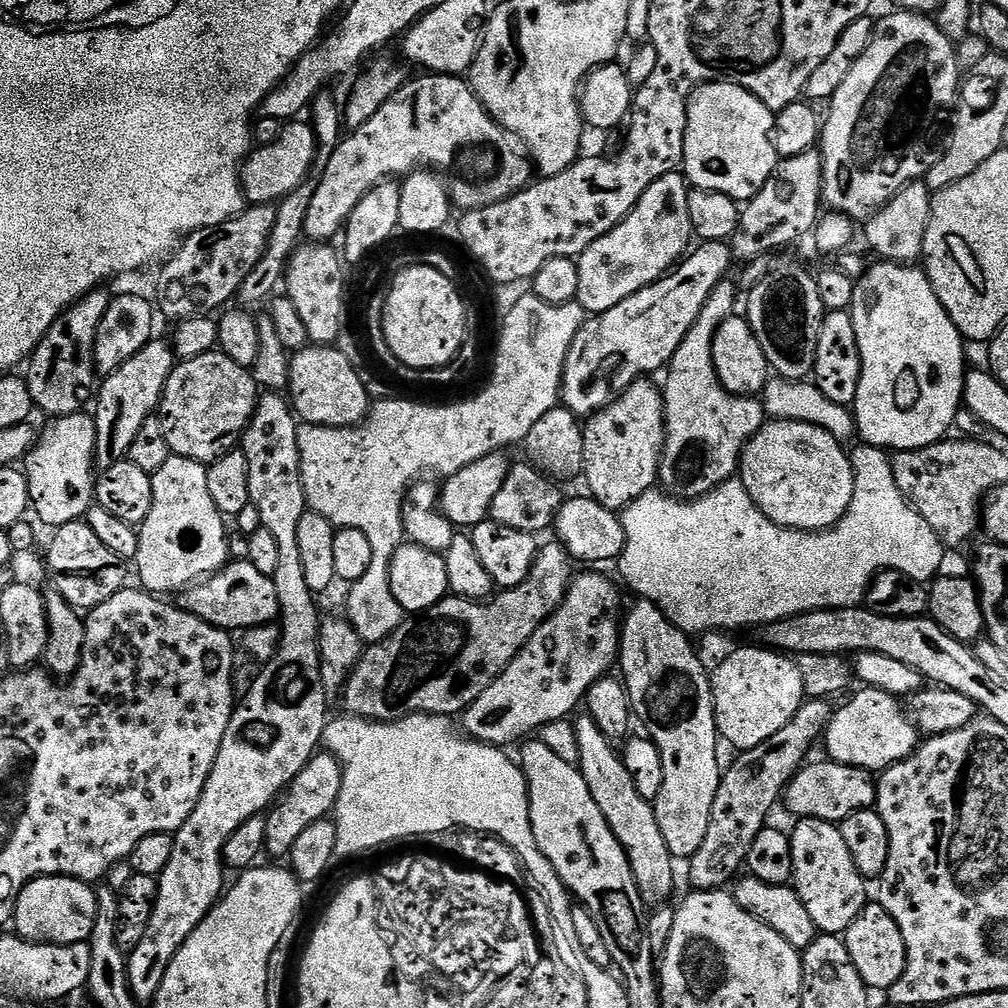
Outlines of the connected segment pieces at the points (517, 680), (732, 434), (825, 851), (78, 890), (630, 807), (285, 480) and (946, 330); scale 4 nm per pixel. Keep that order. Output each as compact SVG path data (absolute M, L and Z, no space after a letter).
M600 572L573 575L568 593L564 595L564 601L557 606L554 614L546 618L546 622L542 622L538 630L534 630L534 634L522 646L520 653L505 666L499 678L486 686L479 698L464 709L462 728L471 739L481 740L483 744L516 746L539 733L547 724L569 719L577 711L575 708L579 704L581 707L590 686L594 686L594 682L613 671L620 654L622 607L620 608L620 592L616 589L617 581L613 580Z
M731 279L723 280L706 298L706 306L702 306L702 314L686 330L686 338L682 338L682 346L674 350L674 358L668 364L666 375L662 380L664 394L664 425L666 426L666 438L664 439L664 453L660 459L660 475L658 484L663 491L677 500L697 500L707 492L713 492L720 484L733 479L737 475L740 466L740 455L750 442L750 438L766 422L766 413L763 403L755 396L736 396L727 392L714 370L714 334L722 322L726 322L729 316L737 311L736 288Z
M801 819L796 829L791 829L794 870L791 883L796 893L814 918L814 926L820 934L843 934L858 918L858 914L870 903L866 878L846 846L839 827L831 820Z
M40 876L31 880L18 894L16 899L16 915L14 932L26 940L34 940L38 944L83 944L94 930L94 922L98 914L96 905L97 889L87 880L75 880L73 876Z
M580 715L574 720L580 758L578 767L590 788L590 795L602 810L610 830L625 848L632 864L633 880L645 904L667 905L671 901L668 899L671 898L672 891L676 888L676 868L672 865L674 857L666 846L666 838L662 838L662 830L658 830L658 818L653 801L638 794L638 786L634 786L630 770L626 770L623 755L618 751L617 745L608 740L606 734L602 734L598 722L590 715Z
M266 392L257 399L255 414L241 437L240 448L246 454L249 469L248 502L258 510L261 528L270 530L278 545L278 570L271 578L280 603L280 645L272 660L259 669L261 672L249 686L248 693L245 696L243 693L242 699L232 709L230 726L226 726L226 738L222 738L222 746L218 750L218 758L214 758L210 778L206 778L202 798L198 798L198 806L194 806L190 818L186 818L186 822L182 822L182 826L172 836L174 851L170 853L170 863L166 865L166 870L162 870L158 878L158 898L154 902L154 914L150 914L150 926L146 926L142 942L138 942L138 946L134 946L126 956L128 985L140 1006L151 1005L152 999L158 994L158 986L162 986L162 978L166 978L166 970L170 970L170 962L174 962L174 954L178 954L184 943L192 939L200 923L225 891L223 850L226 842L238 830L238 826L242 826L242 822L261 815L291 784L302 766L306 766L306 762L310 762L310 758L316 755L324 738L324 727L330 719L330 699L324 692L319 674L322 609L310 586L306 586L306 570L302 570L302 554L298 554L298 522L302 522L308 508L300 473L298 428L297 417L289 401L281 393Z
M876 262L876 265L865 267L864 273L856 280L856 289L854 290L854 302L851 309L852 321L854 322L854 334L858 334L858 350L862 358L862 370L860 371L860 381L858 382L858 394L854 405L854 415L856 418L856 431L859 439L866 444L873 444L875 448L885 450L895 450L896 452L905 452L911 448L925 448L931 444L938 443L949 435L948 427L957 423L958 417L962 411L962 401L964 398L964 378L966 367L964 368L964 347L966 341L960 335L958 326L946 314L934 286L930 282L928 273L923 267L913 266L912 264L893 264L891 262Z

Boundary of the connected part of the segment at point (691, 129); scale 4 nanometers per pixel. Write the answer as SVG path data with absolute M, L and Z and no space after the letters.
M713 80L710 84L701 84L692 89L688 100L686 118L686 142L684 143L683 175L692 188L714 190L734 198L738 202L747 202L762 190L762 186L775 170L778 157L772 141L774 113L750 90L738 82Z

